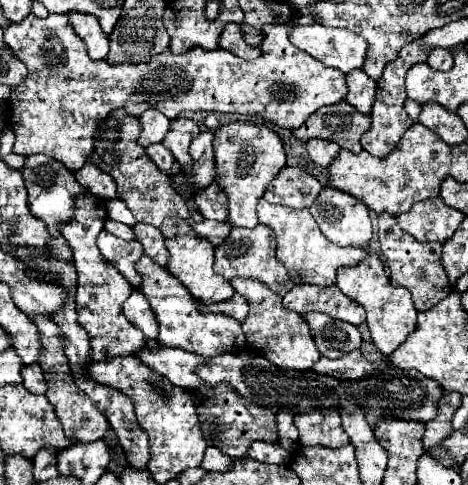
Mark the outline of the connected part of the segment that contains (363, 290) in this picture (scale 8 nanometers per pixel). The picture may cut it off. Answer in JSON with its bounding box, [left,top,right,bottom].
[337,247,417,355]

